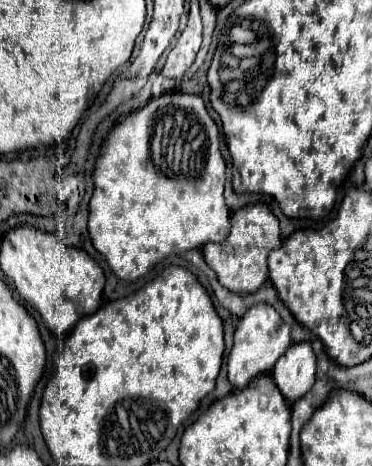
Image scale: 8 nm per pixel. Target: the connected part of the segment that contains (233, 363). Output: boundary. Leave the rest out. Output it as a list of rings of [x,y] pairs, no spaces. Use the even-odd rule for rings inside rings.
[[[258,302],[250,306],[244,316],[238,320],[234,330],[234,344],[228,354],[228,380],[234,388],[240,390],[240,386],[246,386],[256,374],[264,370],[272,370],[276,360],[286,352],[286,348],[292,344],[290,338],[290,326],[282,320],[282,316],[276,312],[276,308],[268,302]]]

